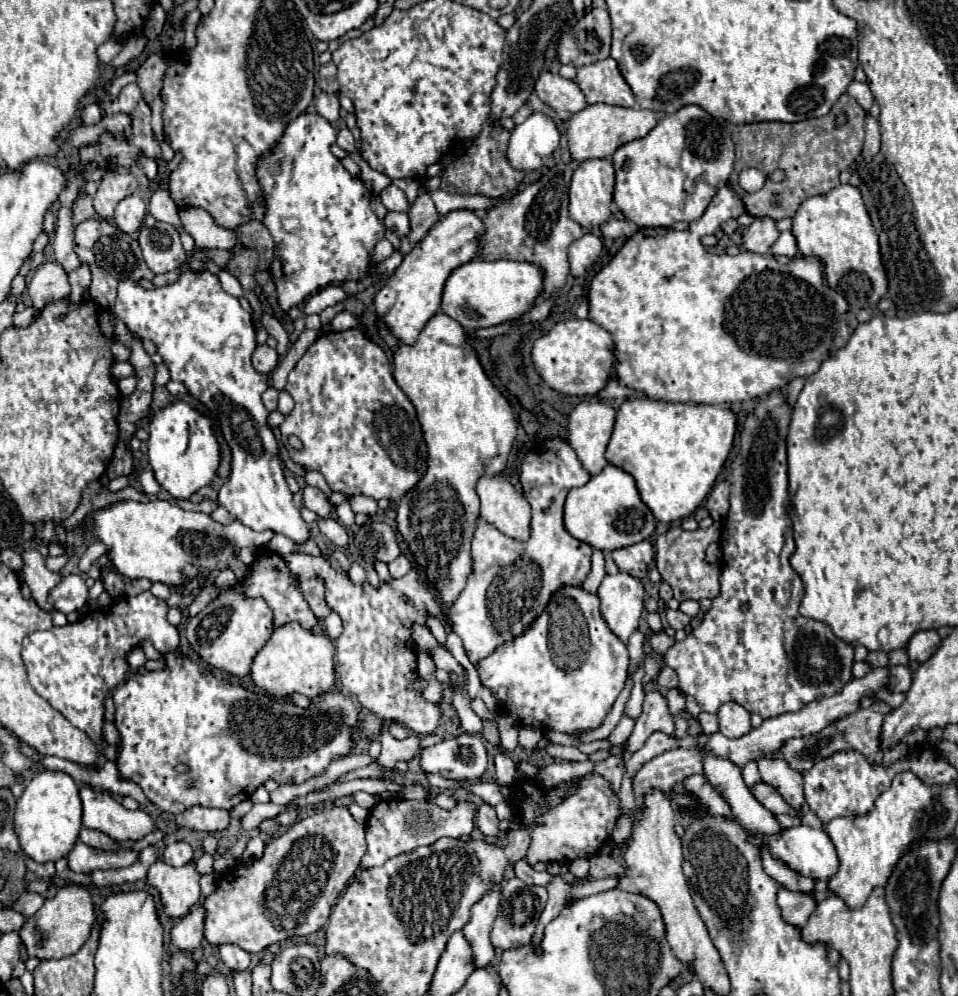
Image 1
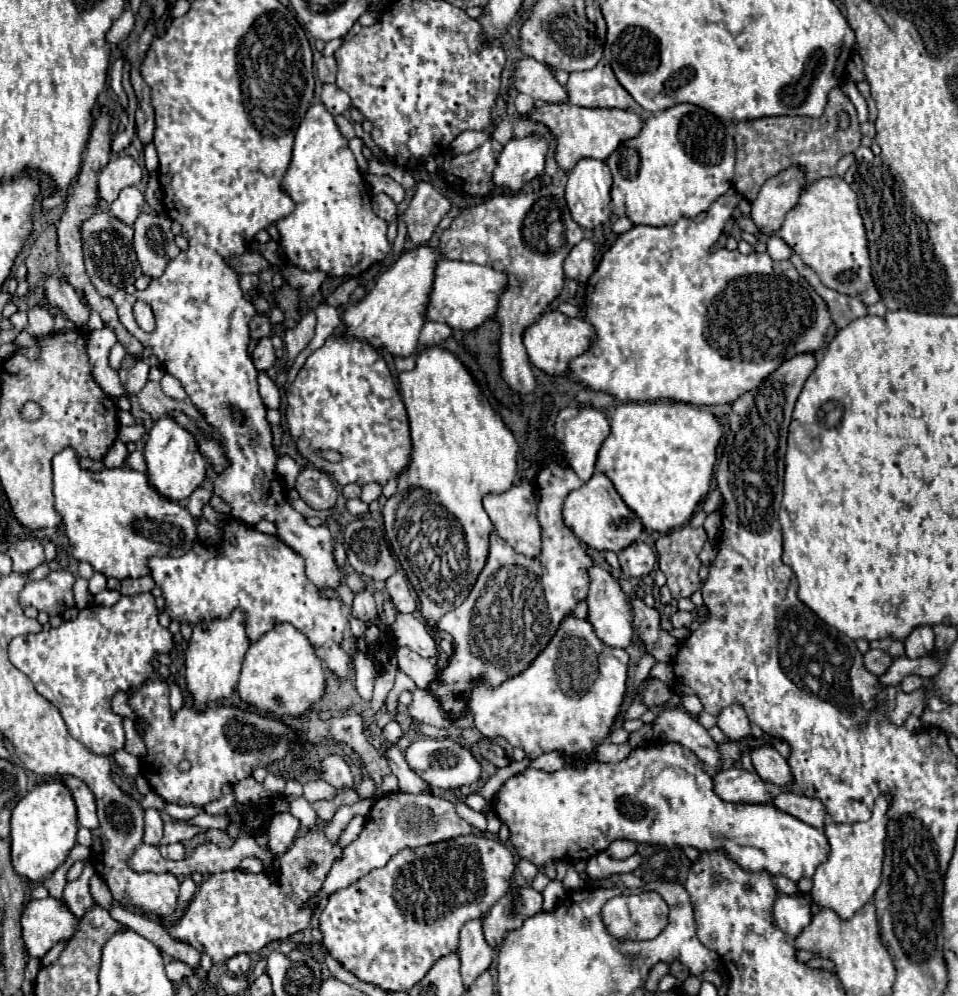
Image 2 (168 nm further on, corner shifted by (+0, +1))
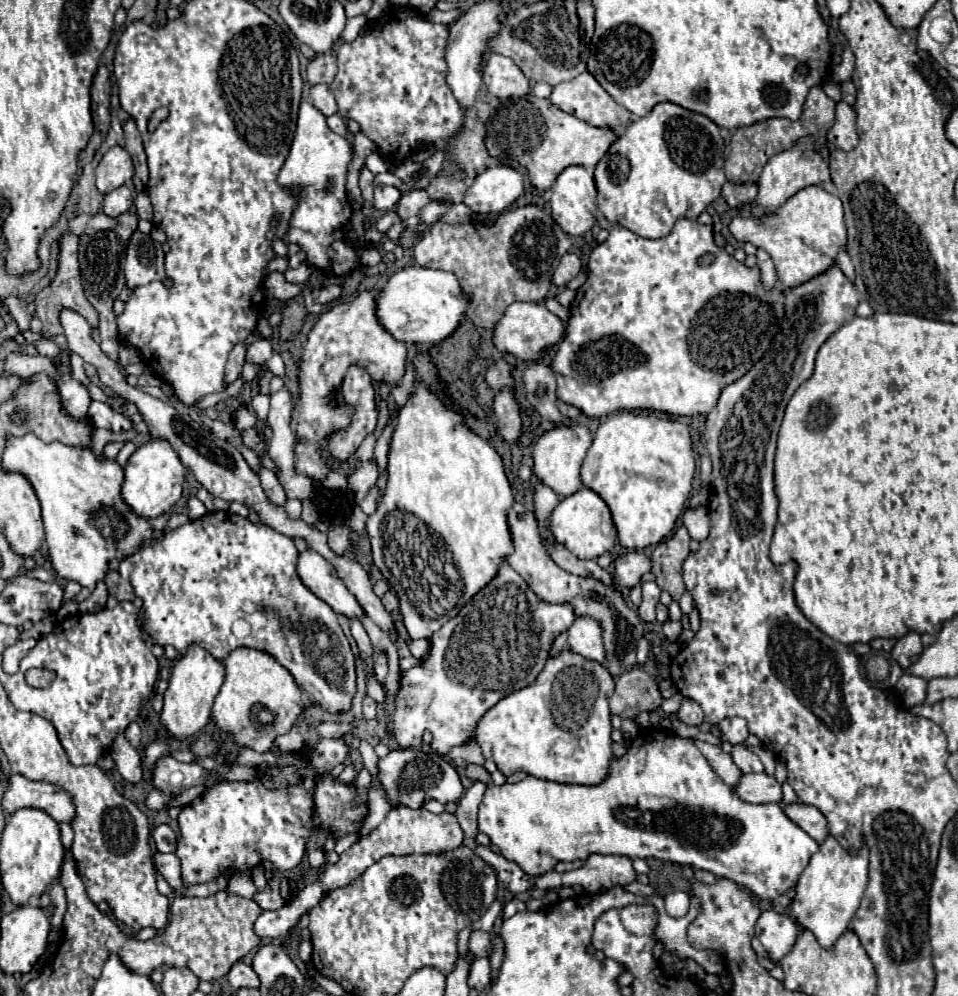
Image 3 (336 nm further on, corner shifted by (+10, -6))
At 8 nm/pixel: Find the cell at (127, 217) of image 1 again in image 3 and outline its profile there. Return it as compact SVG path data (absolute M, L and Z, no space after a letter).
M127 185L117 187L115 191L105 195L103 213L109 217L119 217L119 215L131 211L131 207L133 207L133 191Z

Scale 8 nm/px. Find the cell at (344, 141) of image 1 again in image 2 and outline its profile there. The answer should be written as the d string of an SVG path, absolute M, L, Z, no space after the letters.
M339 114L339 116L335 116L335 122L337 122L339 130L343 132L343 136L347 136L349 140L355 138L355 130L353 130L353 122L351 120L347 120L343 114Z

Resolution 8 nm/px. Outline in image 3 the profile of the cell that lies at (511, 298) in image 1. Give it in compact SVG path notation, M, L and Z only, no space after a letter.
M405 267L385 281L377 297L379 323L403 343L441 343L451 337L459 323L465 319L465 307L469 299L461 291L457 277L447 271L427 267Z

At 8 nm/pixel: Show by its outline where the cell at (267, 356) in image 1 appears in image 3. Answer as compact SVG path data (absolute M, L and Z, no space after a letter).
M257 339L257 341L253 341L251 345L249 345L249 349L247 349L247 363L251 363L251 365L255 365L255 367L261 367L261 365L265 365L265 361L269 359L273 355L273 347L271 347L271 343L267 341L267 339Z

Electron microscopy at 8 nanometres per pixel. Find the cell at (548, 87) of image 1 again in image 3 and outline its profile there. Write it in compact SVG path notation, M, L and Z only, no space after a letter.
M489 51L485 55L483 65L483 83L487 91L495 97L509 99L509 97L525 97L531 93L531 83L525 73L513 63L513 59L503 57L499 53Z

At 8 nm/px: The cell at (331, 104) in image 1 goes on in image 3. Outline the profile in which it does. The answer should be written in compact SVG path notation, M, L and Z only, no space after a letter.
M315 85L315 87L311 87L309 97L311 97L311 103L313 103L325 117L337 113L337 101L335 101L335 97L331 95L331 91L329 91L327 85Z

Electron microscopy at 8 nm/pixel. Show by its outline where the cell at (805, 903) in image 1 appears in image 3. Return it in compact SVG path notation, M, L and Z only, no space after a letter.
M773 909L763 911L755 925L755 937L763 943L771 961L779 961L785 953L791 951L797 933L799 927L795 919L787 913L777 913Z

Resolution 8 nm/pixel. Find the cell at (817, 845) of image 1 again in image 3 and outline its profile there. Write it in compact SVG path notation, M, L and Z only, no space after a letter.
M645 729L639 731L639 737L635 737L627 749L627 753L621 759L613 759L609 765L609 773L607 777L599 783L599 785L563 785L563 783L555 783L555 781L547 781L547 779L537 779L533 775L527 775L523 781L519 783L505 783L501 787L489 785L483 801L479 805L479 831L489 835L491 843L499 847L501 855L507 861L517 863L529 877L539 877L547 871L551 871L559 861L577 861L577 859L587 859L591 853L603 853L603 855L625 855L625 857L639 857L639 859L661 859L661 861L673 861L679 865L689 865L695 869L707 869L717 877L725 877L735 881L737 885L747 887L753 895L761 897L761 899L775 899L777 895L787 893L791 887L797 885L797 879L801 875L801 871L807 867L809 857L817 851L817 843L803 831L799 829L793 821L787 819L787 815L783 813L783 807L779 803L765 803L765 805L753 805L753 803L745 803L741 799L737 799L733 795L733 787L725 785L709 767L707 759L699 753L699 749L693 745L693 741L677 737L671 731L661 731L661 729Z

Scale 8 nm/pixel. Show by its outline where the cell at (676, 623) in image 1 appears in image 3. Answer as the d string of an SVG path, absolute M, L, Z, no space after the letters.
M665 621L665 623L663 623L663 635L665 635L669 641L677 641L679 635L681 635L681 623Z

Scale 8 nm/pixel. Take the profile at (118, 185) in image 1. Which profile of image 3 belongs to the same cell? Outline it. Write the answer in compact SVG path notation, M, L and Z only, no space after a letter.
M123 147L109 149L95 169L95 183L99 193L103 195L121 185L127 185L131 177L133 177L133 161Z

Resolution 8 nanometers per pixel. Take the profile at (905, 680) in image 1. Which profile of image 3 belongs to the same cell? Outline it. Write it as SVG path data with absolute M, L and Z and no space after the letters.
M903 673L901 679L895 685L895 693L899 697L899 701L903 703L903 707L915 707L921 705L925 701L925 693L927 693L927 681L921 677L913 677Z

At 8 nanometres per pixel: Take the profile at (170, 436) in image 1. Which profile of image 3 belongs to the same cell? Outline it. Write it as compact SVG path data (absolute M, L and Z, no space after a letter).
M151 439L141 445L125 465L125 481L123 481L123 499L125 503L141 517L153 519L165 511L169 511L183 493L187 467L177 459L177 453L165 439Z

